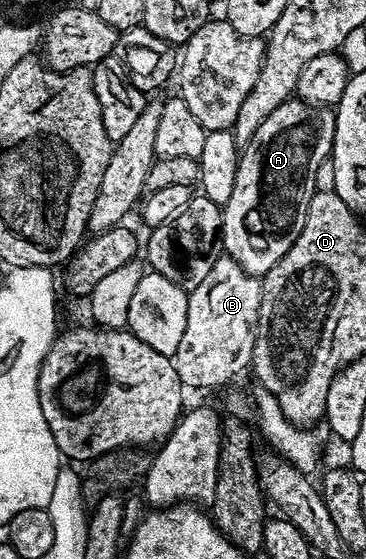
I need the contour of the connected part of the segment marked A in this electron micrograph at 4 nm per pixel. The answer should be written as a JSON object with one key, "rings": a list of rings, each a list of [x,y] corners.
{"rings":[[[298,99],[281,103],[257,127],[253,139],[242,146],[237,167],[237,183],[233,183],[233,195],[229,195],[229,203],[222,206],[223,236],[222,248],[226,256],[232,257],[245,272],[262,278],[279,262],[281,255],[293,247],[297,235],[301,235],[301,227],[305,227],[305,211],[309,211],[309,199],[317,192],[315,180],[317,167],[331,156],[331,148],[335,142],[335,114],[330,108],[321,105],[307,105]]]}

